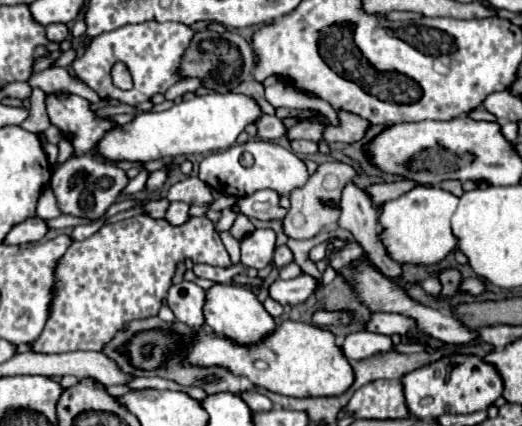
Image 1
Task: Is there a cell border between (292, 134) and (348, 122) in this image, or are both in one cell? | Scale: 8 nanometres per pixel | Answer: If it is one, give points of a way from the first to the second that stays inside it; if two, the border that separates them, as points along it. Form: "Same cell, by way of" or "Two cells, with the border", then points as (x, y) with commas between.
Two cells, with the border (288, 129), (304, 121), (318, 122), (319, 124), (323, 125), (322, 139)

